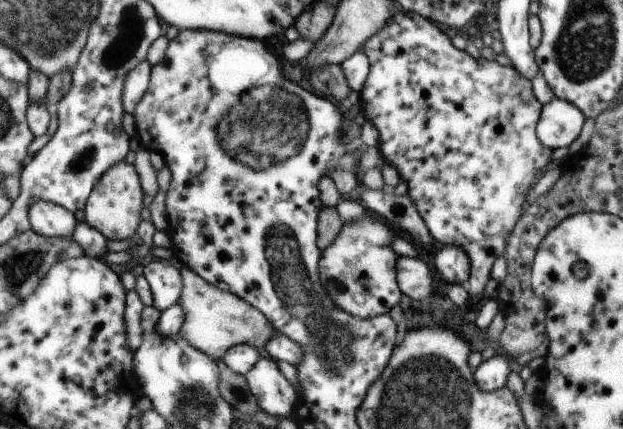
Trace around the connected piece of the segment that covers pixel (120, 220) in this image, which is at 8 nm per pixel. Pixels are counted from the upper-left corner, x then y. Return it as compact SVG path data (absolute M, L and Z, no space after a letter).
M124 161L118 162L102 175L102 178L93 187L79 218L89 227L102 234L105 239L130 239L136 231L140 221L142 209L142 191L138 185L138 176L133 165L126 165Z

